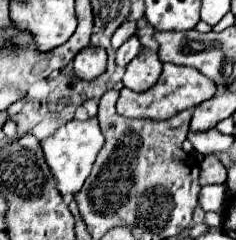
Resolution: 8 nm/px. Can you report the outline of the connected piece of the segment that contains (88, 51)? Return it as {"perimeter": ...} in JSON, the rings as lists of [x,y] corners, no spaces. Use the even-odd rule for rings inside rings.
{"perimeter":[[[86,47],[74,57],[72,63],[78,79],[96,79],[106,71],[106,51],[102,47]]]}

